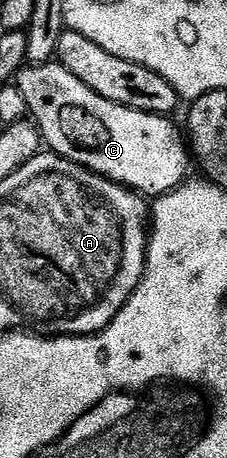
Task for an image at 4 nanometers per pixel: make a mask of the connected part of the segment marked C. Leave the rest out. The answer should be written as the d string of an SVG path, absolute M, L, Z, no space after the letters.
M58 62L24 66L19 71L17 86L21 94L25 94L30 119L39 129L42 143L50 151L64 156L66 160L72 160L75 164L80 164L82 168L88 168L90 172L107 176L118 184L124 184L126 188L147 198L165 196L184 183L188 175L186 172L189 152L185 147L184 137L181 132L179 137L178 130L170 124L172 121L168 117L152 116L149 112L138 112L109 102L101 98L101 94L89 90L89 86L81 82L81 78L73 78L73 74L69 74L69 70L65 70L65 66Z

